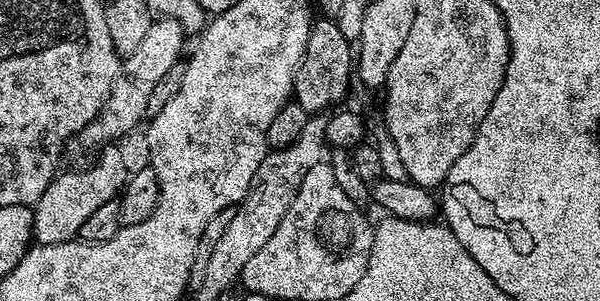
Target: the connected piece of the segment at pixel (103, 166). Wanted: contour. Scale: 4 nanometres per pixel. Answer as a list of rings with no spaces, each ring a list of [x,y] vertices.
[[[103,147],[98,150],[99,158],[88,169],[75,169],[72,173],[60,172],[45,187],[45,195],[37,199],[31,215],[31,235],[38,244],[52,245],[76,240],[81,227],[89,215],[105,203],[116,200],[127,183],[129,168],[119,147]]]

